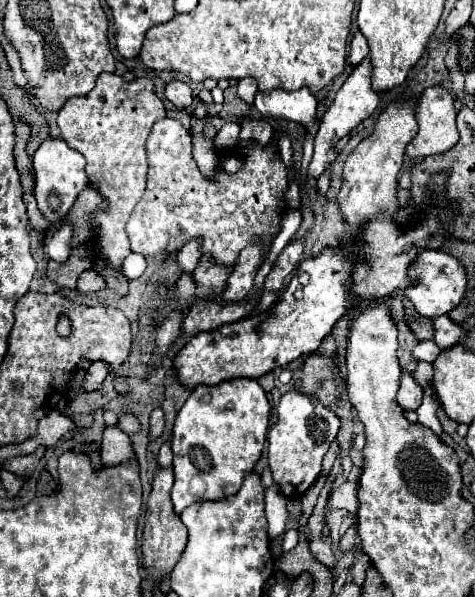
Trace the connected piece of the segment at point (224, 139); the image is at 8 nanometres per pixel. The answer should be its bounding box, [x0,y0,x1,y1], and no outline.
[214,123,240,150]

